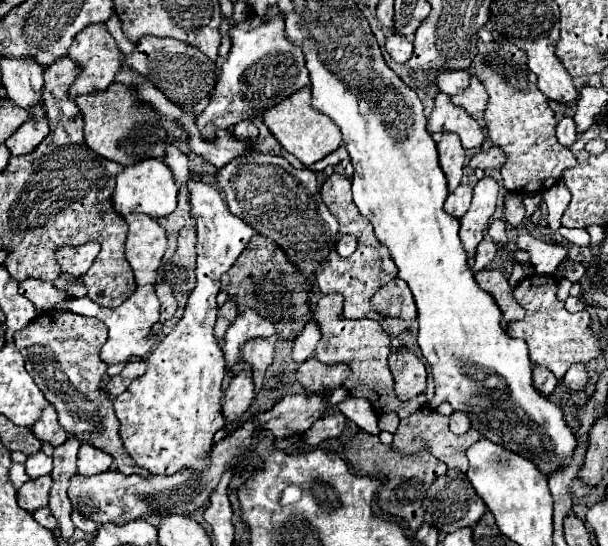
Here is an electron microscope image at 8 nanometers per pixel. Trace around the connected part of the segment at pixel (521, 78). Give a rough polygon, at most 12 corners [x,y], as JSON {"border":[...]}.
{"border":[[478,42],[468,72],[510,192],[544,194],[576,158],[556,114],[504,44]]}

